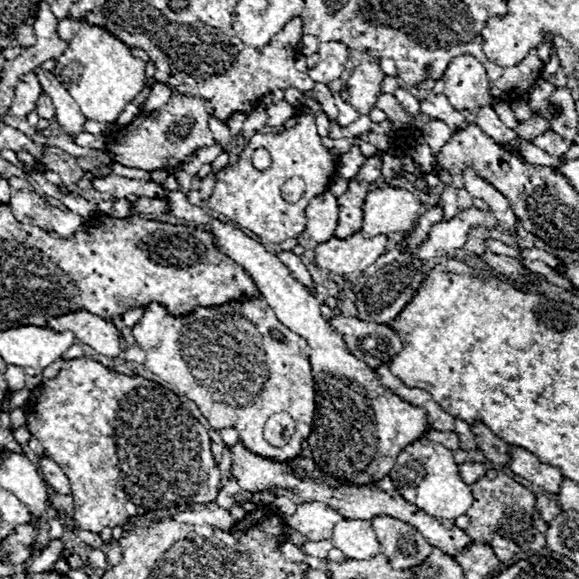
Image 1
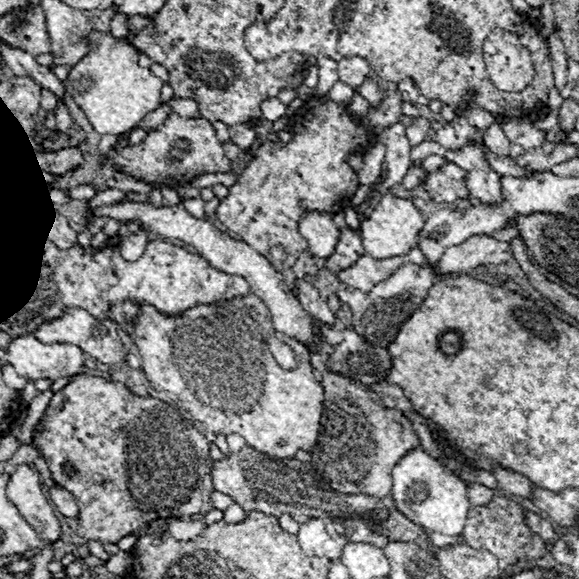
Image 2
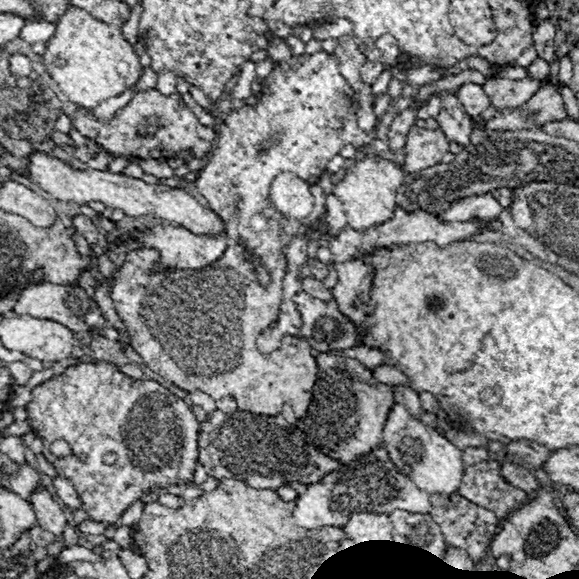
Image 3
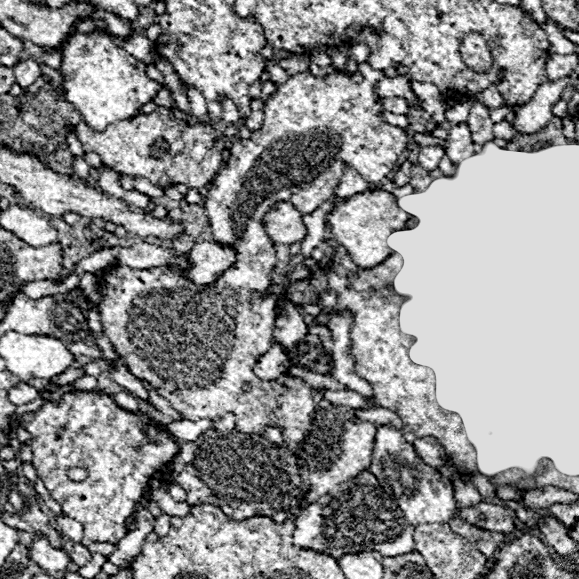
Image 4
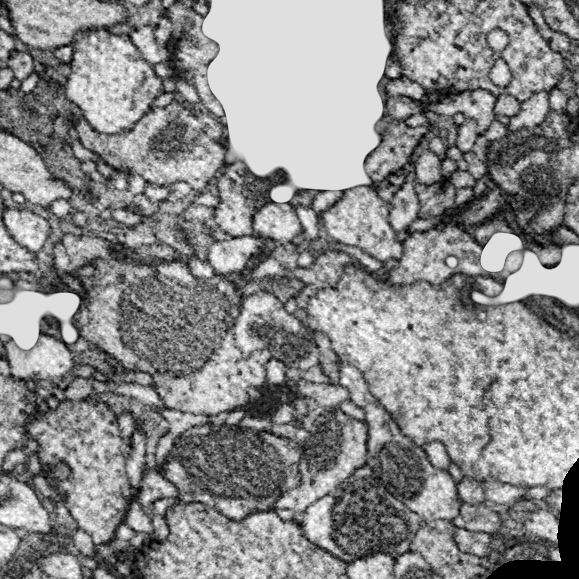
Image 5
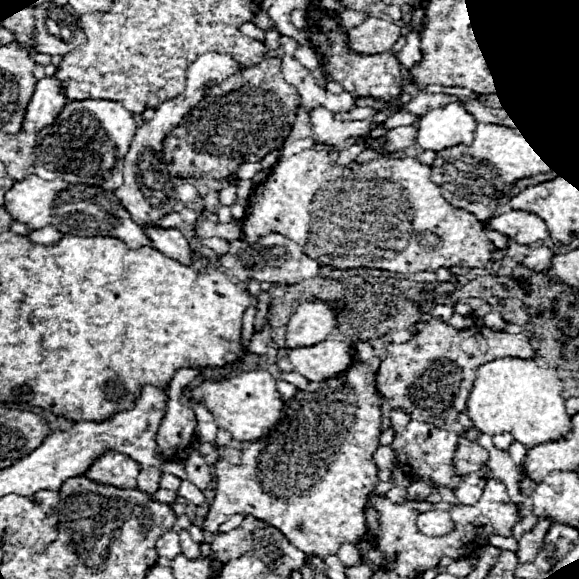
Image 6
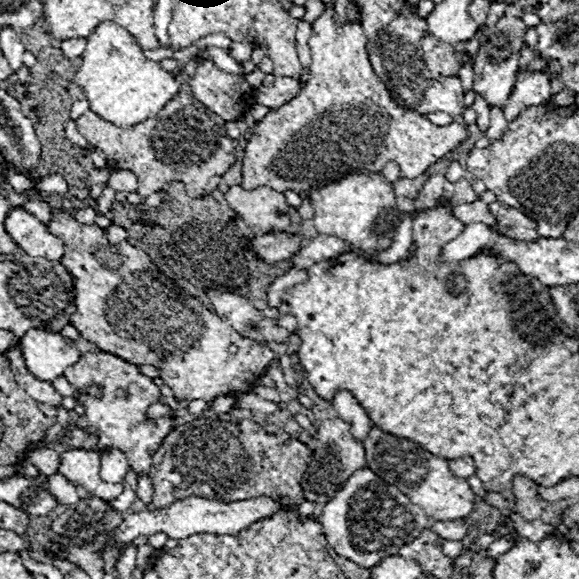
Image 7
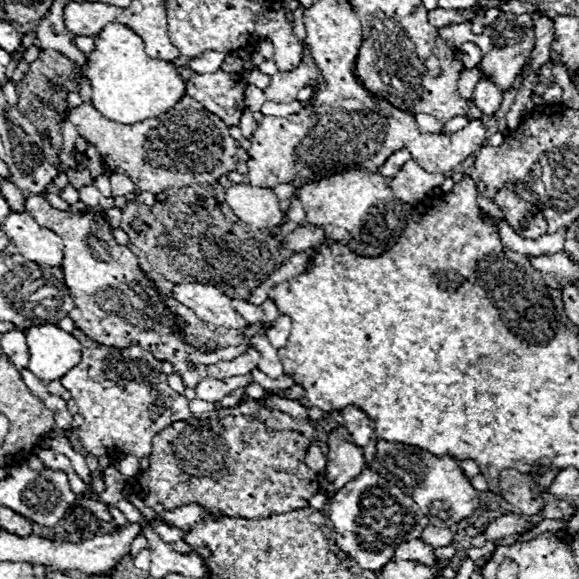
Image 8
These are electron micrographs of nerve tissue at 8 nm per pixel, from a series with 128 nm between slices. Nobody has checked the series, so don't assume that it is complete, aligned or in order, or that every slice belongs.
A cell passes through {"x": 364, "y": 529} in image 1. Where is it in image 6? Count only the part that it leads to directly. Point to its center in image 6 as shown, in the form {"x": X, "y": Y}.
{"x": 47, "y": 98}

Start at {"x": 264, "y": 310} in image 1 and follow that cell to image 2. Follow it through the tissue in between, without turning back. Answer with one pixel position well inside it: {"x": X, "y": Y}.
{"x": 215, "y": 361}

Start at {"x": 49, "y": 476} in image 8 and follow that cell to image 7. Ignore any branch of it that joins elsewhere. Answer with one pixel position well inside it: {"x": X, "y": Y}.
{"x": 30, "y": 495}

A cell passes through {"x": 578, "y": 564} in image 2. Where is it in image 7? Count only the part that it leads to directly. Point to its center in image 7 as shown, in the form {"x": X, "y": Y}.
{"x": 529, "y": 507}

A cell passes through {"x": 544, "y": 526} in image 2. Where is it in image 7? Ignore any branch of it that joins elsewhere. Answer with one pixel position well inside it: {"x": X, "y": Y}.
{"x": 450, "y": 531}

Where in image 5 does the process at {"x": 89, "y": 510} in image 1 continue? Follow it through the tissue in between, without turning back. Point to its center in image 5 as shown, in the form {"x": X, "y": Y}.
{"x": 84, "y": 434}

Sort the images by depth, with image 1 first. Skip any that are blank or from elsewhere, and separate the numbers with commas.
1, 2, 3, 4, 5, 6, 7, 8

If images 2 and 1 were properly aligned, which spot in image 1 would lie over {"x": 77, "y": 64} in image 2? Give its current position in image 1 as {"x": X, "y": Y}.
{"x": 68, "y": 51}

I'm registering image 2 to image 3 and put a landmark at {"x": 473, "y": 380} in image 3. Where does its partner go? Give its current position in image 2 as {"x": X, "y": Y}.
{"x": 484, "y": 421}

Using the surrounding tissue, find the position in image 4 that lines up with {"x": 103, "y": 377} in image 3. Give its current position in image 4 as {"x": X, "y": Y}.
{"x": 96, "y": 398}

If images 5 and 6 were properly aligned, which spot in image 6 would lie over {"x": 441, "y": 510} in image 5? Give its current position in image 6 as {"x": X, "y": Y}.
{"x": 24, "y": 189}

